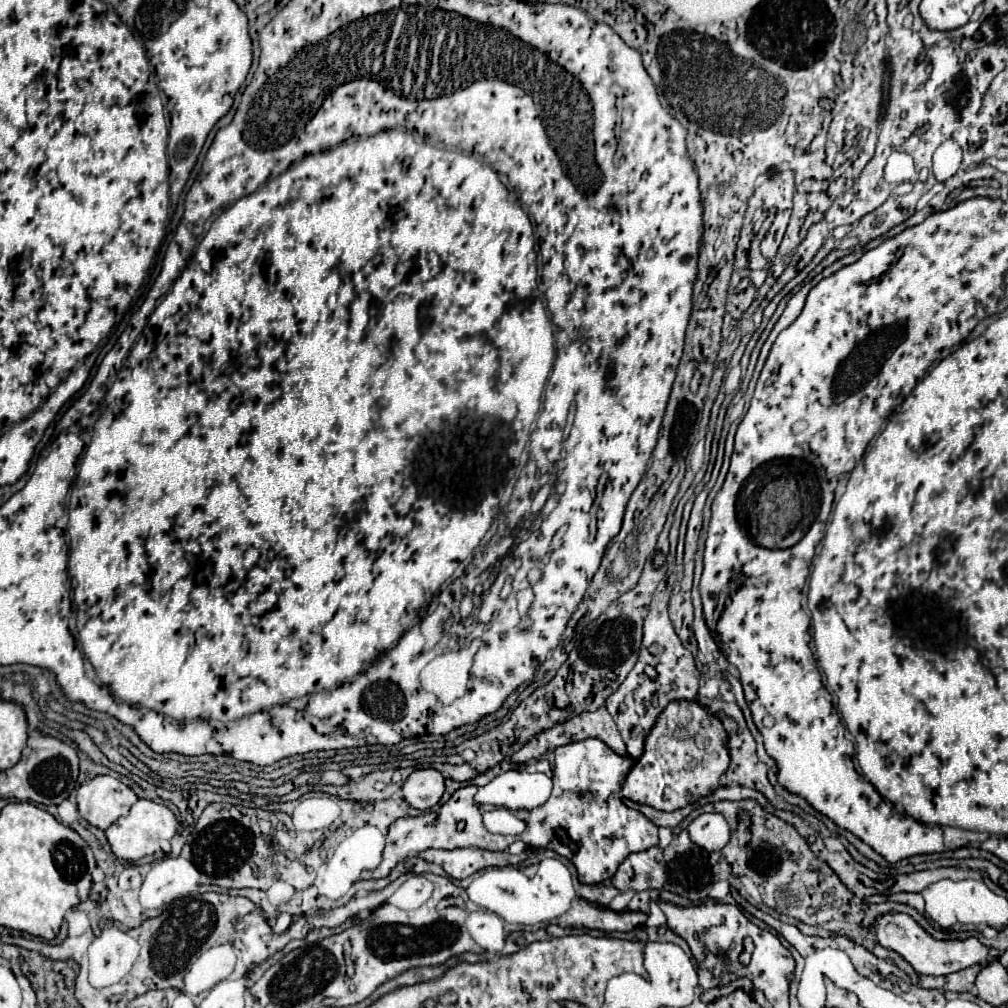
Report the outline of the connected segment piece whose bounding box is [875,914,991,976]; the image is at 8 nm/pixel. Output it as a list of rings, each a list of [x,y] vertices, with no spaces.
[[[885,914],[885,916],[881,916],[875,922],[875,936],[877,936],[877,942],[881,946],[901,954],[915,968],[915,972],[923,974],[923,976],[947,976],[947,974],[965,970],[965,968],[975,966],[975,964],[985,966],[989,962],[989,950],[991,948],[983,946],[977,938],[935,940],[907,914]]]

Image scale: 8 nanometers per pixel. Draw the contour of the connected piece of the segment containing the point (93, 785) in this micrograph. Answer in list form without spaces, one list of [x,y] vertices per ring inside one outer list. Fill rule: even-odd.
[[[97,776],[77,790],[81,818],[99,830],[107,830],[119,816],[125,816],[139,798],[113,776]]]

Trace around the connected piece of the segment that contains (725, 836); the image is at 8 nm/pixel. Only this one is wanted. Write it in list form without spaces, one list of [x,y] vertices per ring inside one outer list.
[[[701,814],[689,824],[691,842],[707,852],[721,850],[731,836],[729,824],[721,814]]]

